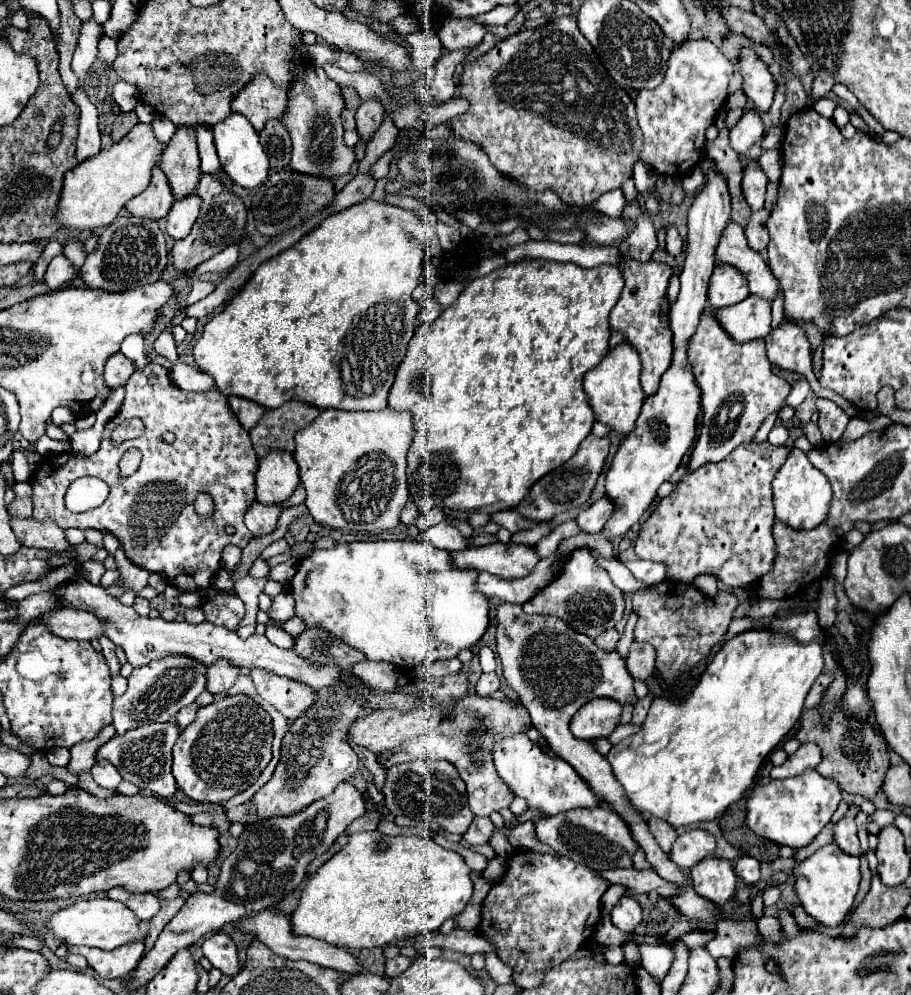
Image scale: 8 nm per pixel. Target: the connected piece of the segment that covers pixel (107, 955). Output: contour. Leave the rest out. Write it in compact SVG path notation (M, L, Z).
M134 940L132 944L124 944L122 948L114 950L100 950L100 948L86 948L86 946L68 946L72 952L86 956L88 964L98 972L100 978L122 978L130 970L134 970L144 954L144 942Z

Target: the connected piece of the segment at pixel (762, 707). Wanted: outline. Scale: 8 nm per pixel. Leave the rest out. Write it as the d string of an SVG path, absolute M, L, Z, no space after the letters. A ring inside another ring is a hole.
M748 630L748 632L742 632L742 634L734 636L732 640L728 640L722 646L722 650L710 660L710 664L706 666L704 674L698 678L696 686L688 694L684 694L682 698L654 698L654 702L652 702L652 706L648 710L648 716L646 716L644 724L640 726L640 732L636 734L634 744L614 744L612 750L606 754L606 760L610 762L616 780L622 784L622 788L626 792L628 804L638 814L642 814L642 816L646 814L646 816L654 816L654 818L666 820L674 828L688 826L688 824L702 822L702 820L714 820L716 816L720 816L730 804L738 802L744 796L744 792L752 786L752 782L756 778L756 772L758 772L760 764L764 762L764 758L778 746L778 742L800 720L800 714L802 714L802 708L804 708L804 698L806 698L808 690L812 688L814 680L822 674L822 666L824 666L824 658L822 658L822 648L818 646L818 642L810 642L810 644L802 646L796 640L788 638L788 636L770 636L768 630Z

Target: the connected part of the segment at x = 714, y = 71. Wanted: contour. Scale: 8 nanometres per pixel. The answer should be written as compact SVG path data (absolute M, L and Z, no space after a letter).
M704 38L688 40L684 44L674 46L668 58L668 68L666 68L662 84L652 90L640 90L638 96L634 98L638 126L644 136L640 160L648 164L654 172L664 174L664 176L682 176L688 170L692 170L706 150L706 136L704 136L706 128L714 124L716 112L720 112L720 108L726 106L728 84L730 84L732 74L734 74L734 64L710 40L704 40Z

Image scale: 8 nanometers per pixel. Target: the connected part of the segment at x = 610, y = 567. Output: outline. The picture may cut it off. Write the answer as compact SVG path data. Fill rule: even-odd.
M592 550L592 554L596 556L596 560L600 562L600 566L604 566L608 572L610 572L610 578L614 580L614 584L626 594L626 596L632 596L636 590L642 590L642 588L648 588L648 584L640 584L626 568L620 560L606 560L602 558L596 550Z

